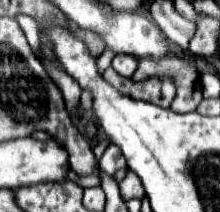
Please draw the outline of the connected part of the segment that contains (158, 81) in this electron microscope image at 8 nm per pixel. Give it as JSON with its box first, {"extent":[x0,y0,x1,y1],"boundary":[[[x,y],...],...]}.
{"extent":[104,67,176,107],"boundary":[[[112,67],[104,71],[104,79],[118,91],[124,93],[126,97],[132,99],[142,99],[142,101],[150,101],[154,105],[162,105],[168,107],[176,95],[176,87],[174,81],[170,77],[152,77],[152,79],[144,79],[144,81],[132,81],[126,77],[120,77]]]}

